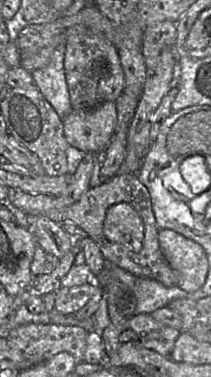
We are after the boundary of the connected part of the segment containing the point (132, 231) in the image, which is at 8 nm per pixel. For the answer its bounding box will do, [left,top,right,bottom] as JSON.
[103,203,143,253]

